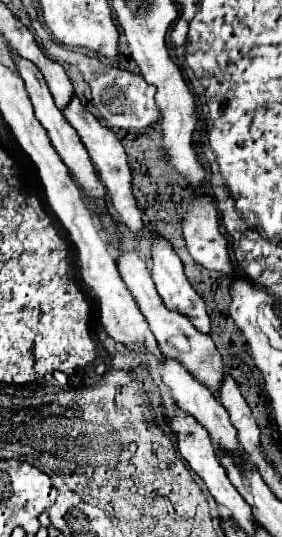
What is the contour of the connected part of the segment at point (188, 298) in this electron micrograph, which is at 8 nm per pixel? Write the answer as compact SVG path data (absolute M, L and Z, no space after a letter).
M151 233L151 259L153 259L153 281L155 281L157 293L163 299L165 307L171 309L171 311L177 311L177 313L185 315L193 323L193 327L197 331L207 333L209 331L209 315L205 311L205 303L195 293L195 289L191 287L191 283L187 281L187 277L183 273L183 263L177 257L177 253L173 251L171 243L165 237L161 237L159 233Z

